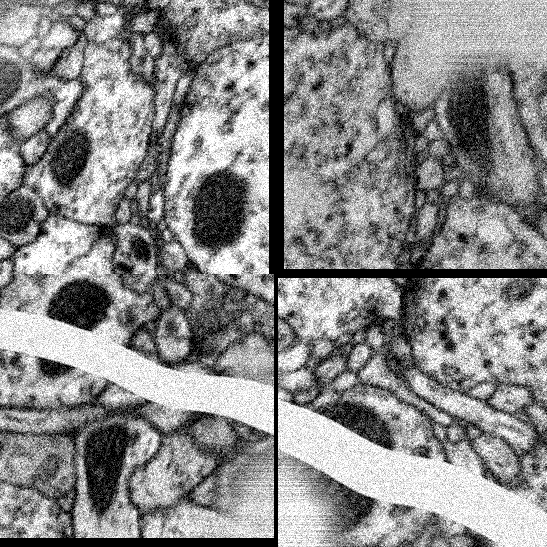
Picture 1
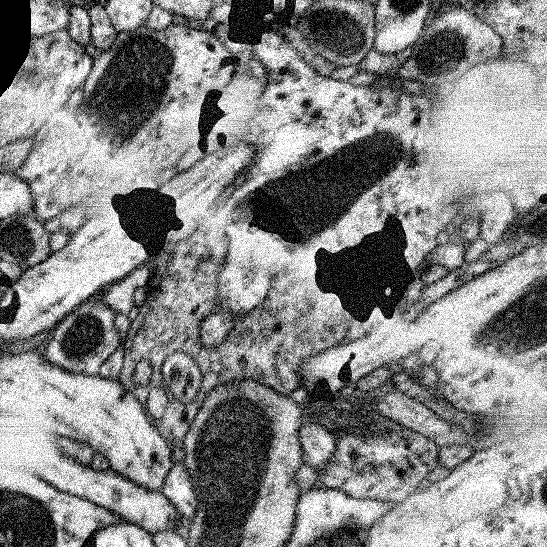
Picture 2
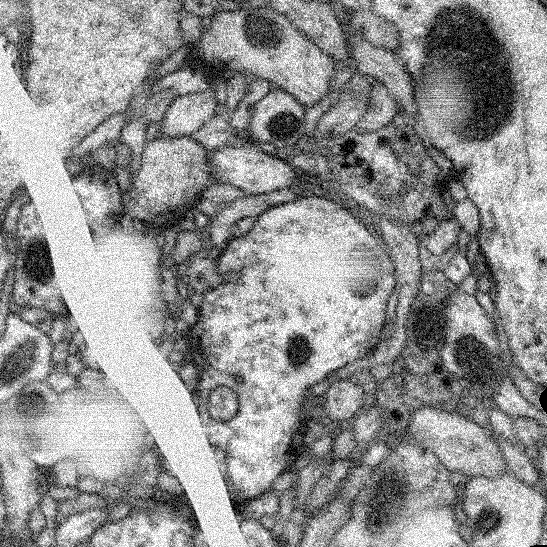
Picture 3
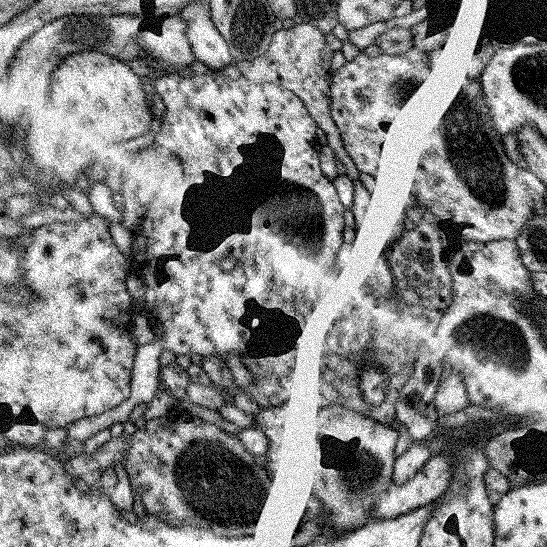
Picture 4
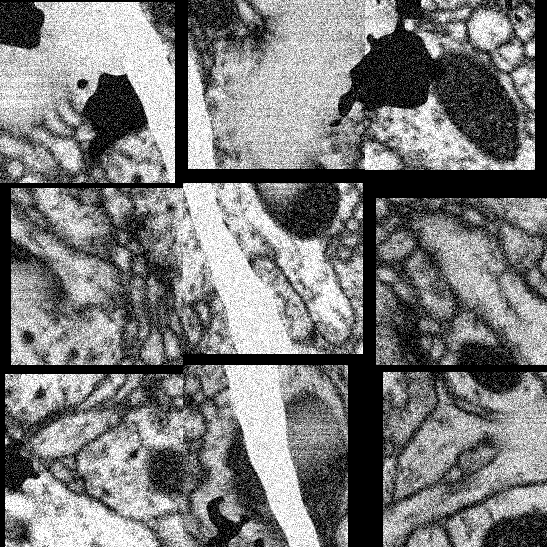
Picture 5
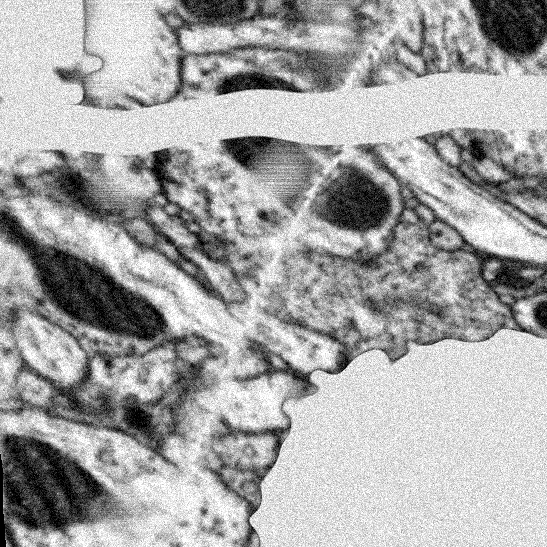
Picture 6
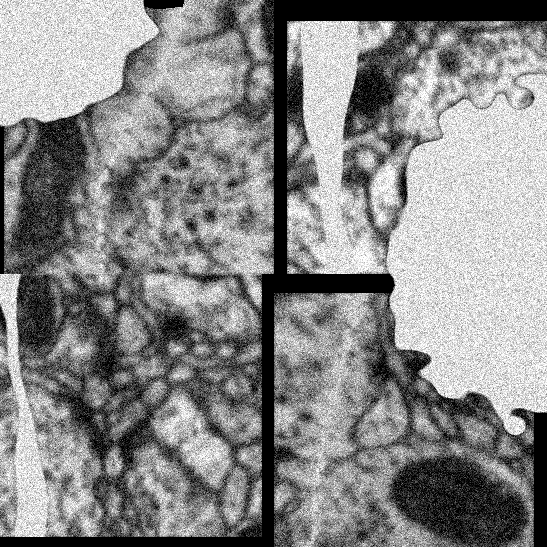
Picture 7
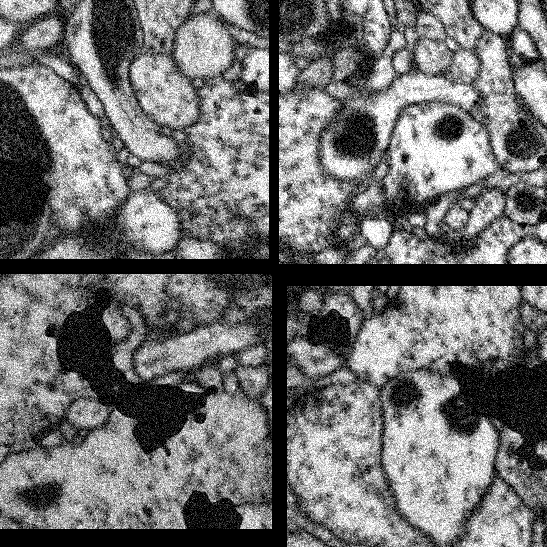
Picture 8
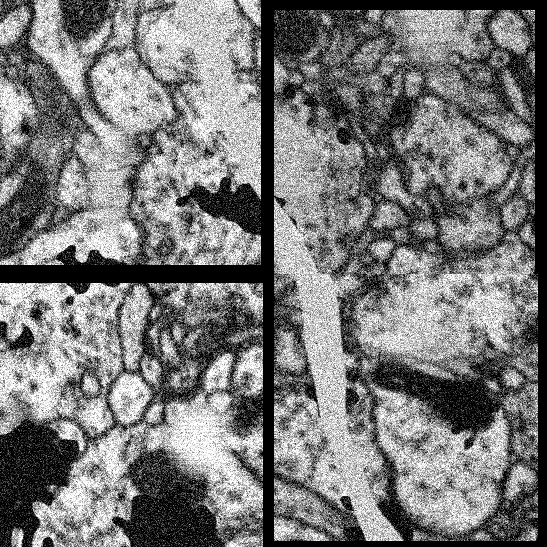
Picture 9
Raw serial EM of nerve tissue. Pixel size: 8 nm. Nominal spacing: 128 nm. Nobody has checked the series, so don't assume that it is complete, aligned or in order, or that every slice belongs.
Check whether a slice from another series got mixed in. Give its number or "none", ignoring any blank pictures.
3

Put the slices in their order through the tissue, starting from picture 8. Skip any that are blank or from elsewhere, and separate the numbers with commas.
8, 9, 7, 1, 4, 5, 2, 6

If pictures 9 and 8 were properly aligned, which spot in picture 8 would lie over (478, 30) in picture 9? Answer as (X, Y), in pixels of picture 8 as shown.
(473, 17)

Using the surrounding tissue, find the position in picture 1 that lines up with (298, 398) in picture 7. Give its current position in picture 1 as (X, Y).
(478, 333)

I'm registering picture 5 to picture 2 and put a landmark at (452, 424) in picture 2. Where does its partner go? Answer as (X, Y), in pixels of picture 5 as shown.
(81, 421)

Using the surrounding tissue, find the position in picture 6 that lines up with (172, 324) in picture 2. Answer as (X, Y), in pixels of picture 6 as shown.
(448, 310)

